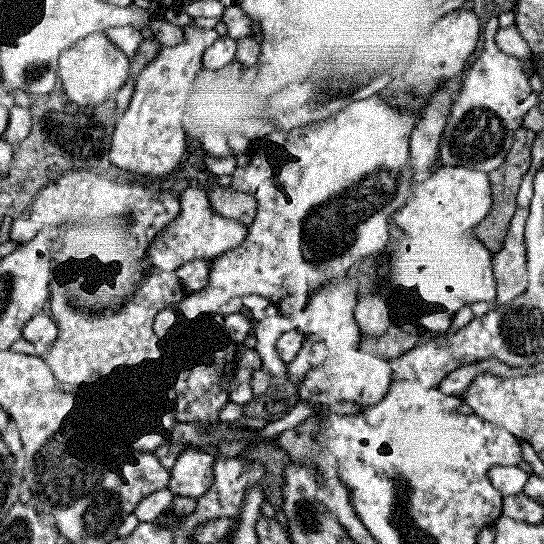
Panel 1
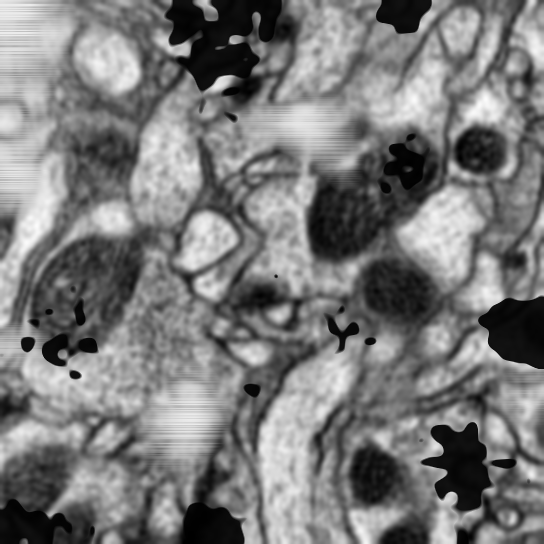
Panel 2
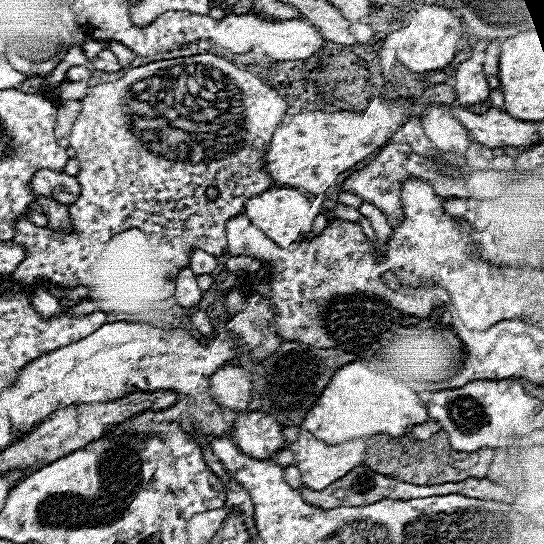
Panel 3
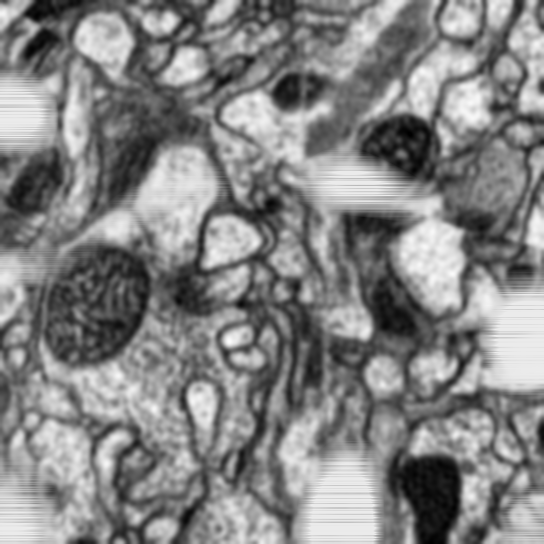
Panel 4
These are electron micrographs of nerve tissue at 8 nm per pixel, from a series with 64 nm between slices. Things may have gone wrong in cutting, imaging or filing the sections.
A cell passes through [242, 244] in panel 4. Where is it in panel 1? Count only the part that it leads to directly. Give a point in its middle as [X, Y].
[199, 232]

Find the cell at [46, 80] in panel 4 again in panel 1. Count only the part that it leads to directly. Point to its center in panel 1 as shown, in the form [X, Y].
[20, 126]

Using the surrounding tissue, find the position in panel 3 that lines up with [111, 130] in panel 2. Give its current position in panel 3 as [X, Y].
[347, 81]

